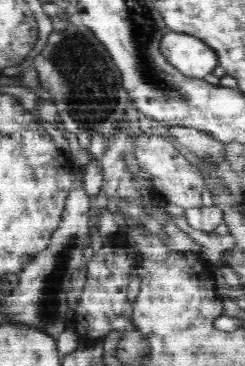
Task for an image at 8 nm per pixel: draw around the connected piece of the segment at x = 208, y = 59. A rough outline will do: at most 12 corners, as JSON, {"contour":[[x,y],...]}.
{"contour":[[170,30],[160,43],[166,61],[204,78],[216,52],[191,34]]}

